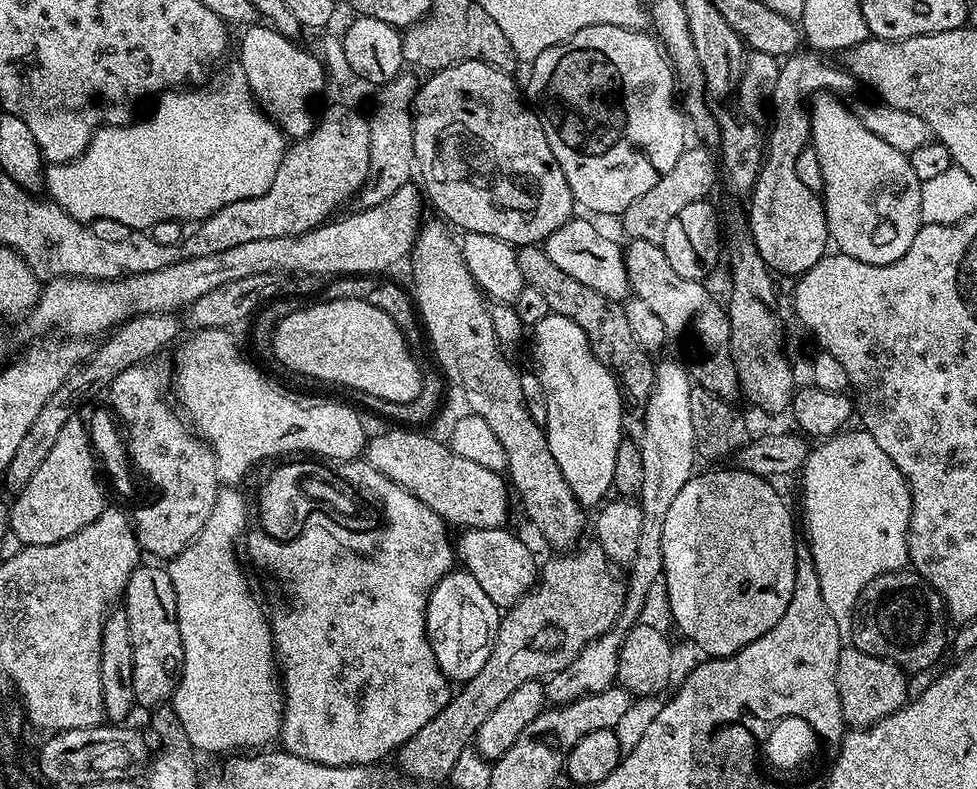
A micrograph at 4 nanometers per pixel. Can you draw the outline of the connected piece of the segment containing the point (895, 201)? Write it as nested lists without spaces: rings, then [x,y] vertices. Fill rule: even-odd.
[[[823,90],[816,93],[810,101],[811,115],[811,148],[818,154],[818,163],[822,166],[822,182],[824,190],[822,199],[825,210],[825,220],[828,223],[828,234],[833,245],[837,244],[839,251],[850,258],[858,258],[858,262],[866,262],[867,264],[889,264],[898,258],[902,258],[902,254],[906,254],[906,250],[910,250],[910,242],[914,242],[914,234],[920,229],[920,186],[921,180],[914,174],[914,170],[910,170],[910,162],[907,155],[898,150],[894,150],[894,146],[886,146],[886,142],[882,142],[882,138],[878,138],[878,134],[868,130],[863,122],[860,121],[859,115],[855,111],[851,112],[847,108],[845,101],[840,96],[833,94],[831,91]]]

